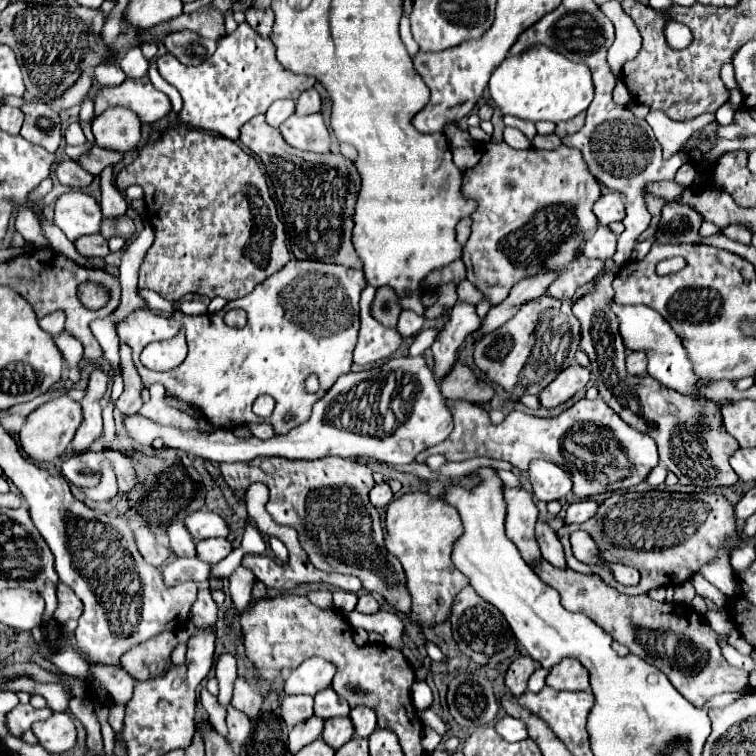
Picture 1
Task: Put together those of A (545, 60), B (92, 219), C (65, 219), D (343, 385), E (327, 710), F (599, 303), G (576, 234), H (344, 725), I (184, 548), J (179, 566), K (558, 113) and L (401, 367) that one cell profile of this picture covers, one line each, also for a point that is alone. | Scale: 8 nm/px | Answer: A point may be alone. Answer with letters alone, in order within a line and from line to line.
A K
B C
D L
E
F
G
H
I
J

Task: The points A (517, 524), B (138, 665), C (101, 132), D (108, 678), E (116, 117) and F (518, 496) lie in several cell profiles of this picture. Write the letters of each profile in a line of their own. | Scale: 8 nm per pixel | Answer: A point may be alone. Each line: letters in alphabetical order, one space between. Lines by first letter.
A F
B
C E
D

